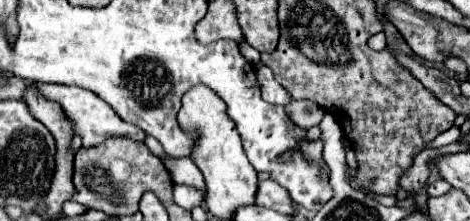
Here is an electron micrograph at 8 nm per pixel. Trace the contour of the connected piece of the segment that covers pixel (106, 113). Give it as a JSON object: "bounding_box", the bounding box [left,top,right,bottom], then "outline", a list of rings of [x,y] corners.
{"bounding_box":[31,82,145,148],"outline":[[[35,82],[31,84],[39,94],[45,94],[45,98],[49,98],[51,102],[57,102],[61,106],[61,110],[65,112],[67,120],[73,124],[75,128],[75,134],[81,136],[83,140],[83,146],[85,148],[91,148],[91,146],[97,146],[101,144],[103,140],[107,140],[109,136],[117,136],[117,134],[125,134],[133,140],[141,140],[145,138],[145,132],[133,124],[127,124],[123,122],[109,104],[105,104],[101,98],[97,98],[91,90],[85,90],[85,88],[77,88],[77,86],[61,86],[61,84],[43,84],[43,82]]]}

